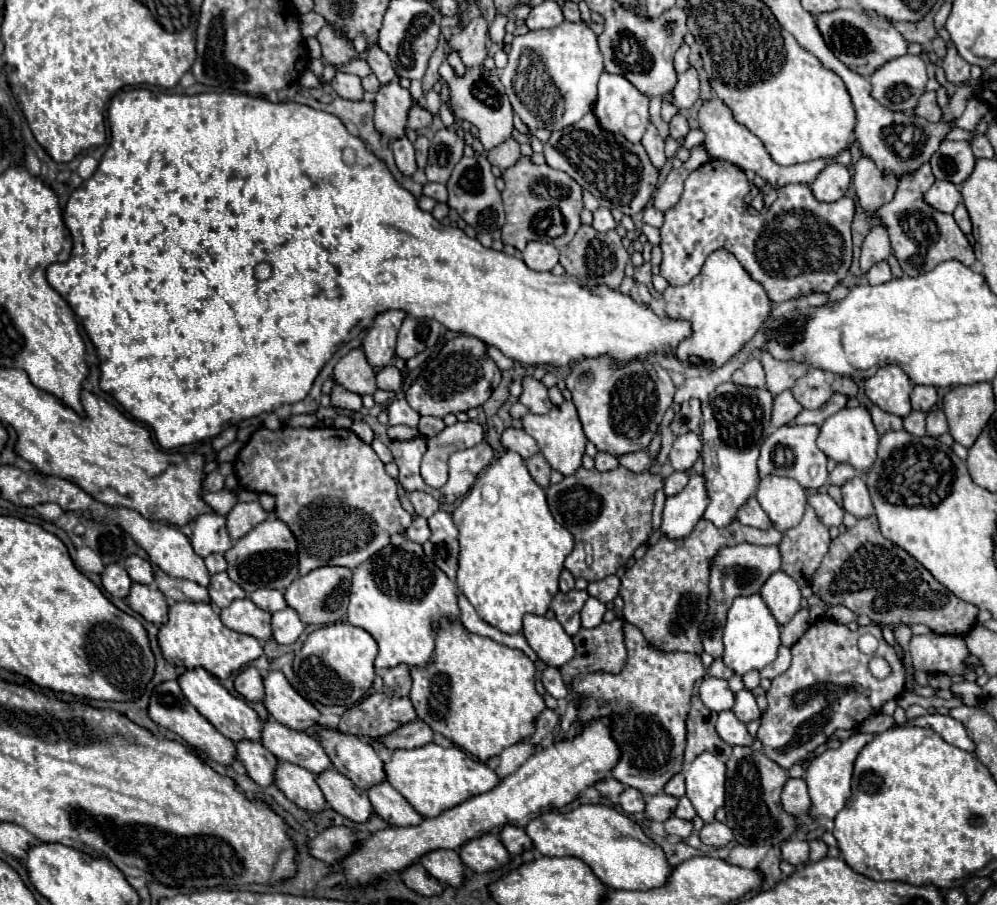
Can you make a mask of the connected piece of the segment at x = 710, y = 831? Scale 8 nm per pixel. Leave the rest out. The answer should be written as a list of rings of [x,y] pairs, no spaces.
[[[715,820],[715,822],[709,822],[701,828],[699,838],[703,844],[719,848],[719,846],[727,846],[733,840],[733,834],[731,834],[731,828],[727,824]]]

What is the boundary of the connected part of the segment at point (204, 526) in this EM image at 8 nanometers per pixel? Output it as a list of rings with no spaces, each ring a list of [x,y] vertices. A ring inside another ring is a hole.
[[[201,514],[195,522],[193,522],[193,536],[191,536],[191,544],[195,554],[199,556],[209,556],[209,554],[225,554],[233,542],[227,534],[225,528],[225,516],[219,514]]]

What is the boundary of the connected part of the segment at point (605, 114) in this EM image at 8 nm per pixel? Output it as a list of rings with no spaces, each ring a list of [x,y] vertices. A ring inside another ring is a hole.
[[[603,72],[599,78],[599,96],[595,102],[593,112],[597,114],[601,126],[611,132],[623,134],[631,142],[639,142],[643,136],[645,126],[649,124],[649,98],[641,94],[629,80],[619,74]]]

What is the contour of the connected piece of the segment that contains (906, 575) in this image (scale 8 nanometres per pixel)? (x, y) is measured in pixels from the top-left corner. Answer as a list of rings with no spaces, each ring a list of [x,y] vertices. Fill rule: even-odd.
[[[877,516],[861,518],[845,534],[831,540],[829,552],[811,578],[811,590],[829,606],[843,604],[851,612],[865,614],[883,624],[925,624],[935,634],[949,636],[967,636],[977,624],[979,608],[959,600],[915,558],[889,542],[879,532]]]

